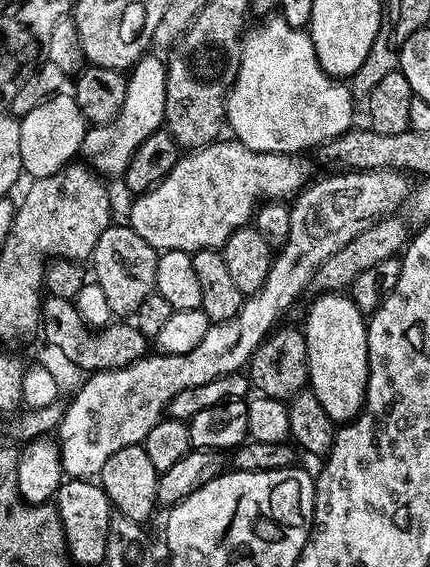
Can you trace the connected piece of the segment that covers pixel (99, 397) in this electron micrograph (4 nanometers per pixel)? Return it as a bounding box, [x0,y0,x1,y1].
[58,169,410,479]

